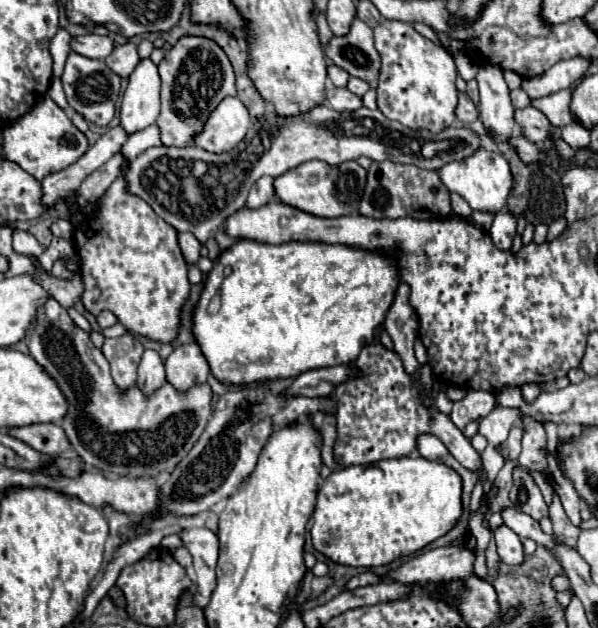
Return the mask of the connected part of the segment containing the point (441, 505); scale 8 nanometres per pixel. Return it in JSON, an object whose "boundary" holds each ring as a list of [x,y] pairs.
{"boundary":[[[393,458],[331,472],[317,492],[311,538],[315,550],[343,566],[377,568],[447,534],[463,512],[459,474],[425,458]]]}

